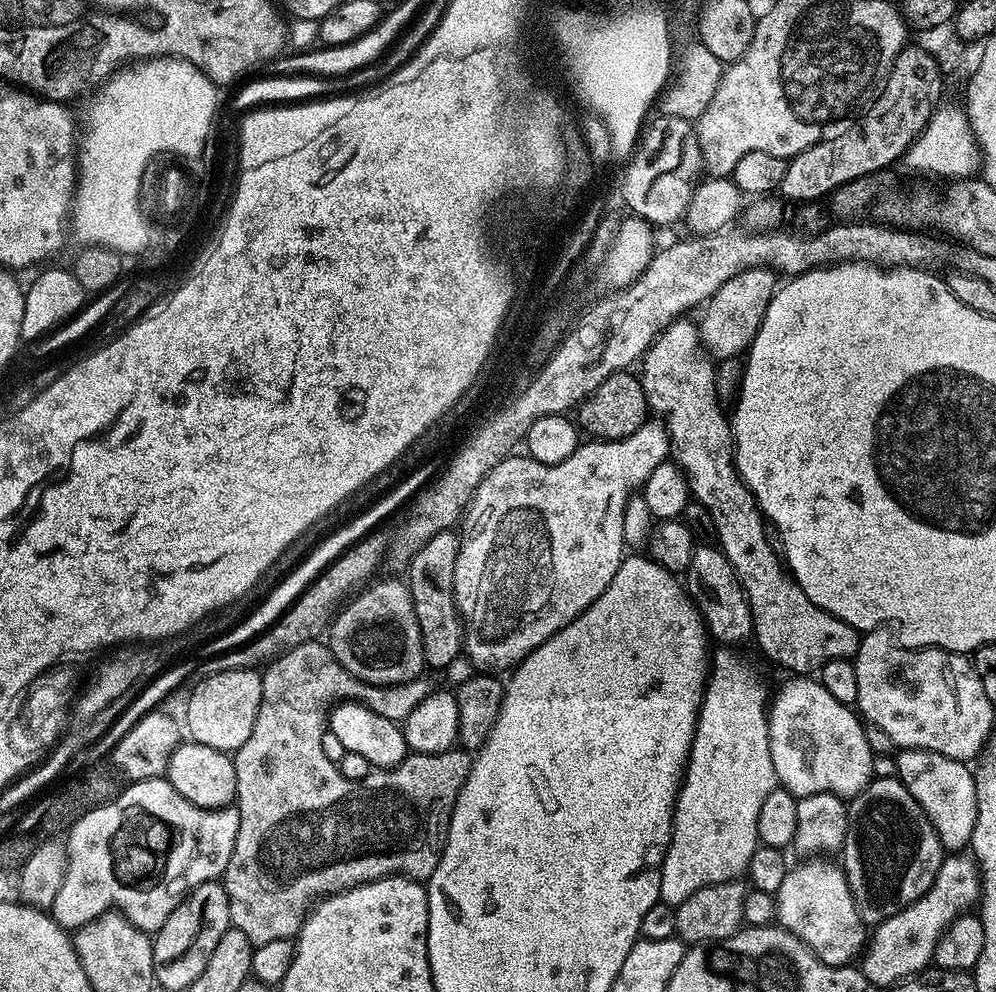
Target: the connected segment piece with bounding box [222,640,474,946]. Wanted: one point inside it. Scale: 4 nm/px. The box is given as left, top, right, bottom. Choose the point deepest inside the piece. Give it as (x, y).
(305, 831)

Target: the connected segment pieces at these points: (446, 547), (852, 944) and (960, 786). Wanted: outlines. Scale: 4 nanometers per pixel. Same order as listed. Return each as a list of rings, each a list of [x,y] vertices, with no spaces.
[[[452,530],[439,532],[419,547],[408,564],[406,583],[414,602],[414,612],[418,614],[418,626],[422,630],[424,662],[429,669],[448,668],[464,652],[464,622],[456,608],[454,594],[454,564],[458,562],[460,537]]]
[[[808,858],[805,864],[789,867],[786,878],[782,878],[782,886],[774,893],[776,898],[776,920],[779,927],[788,929],[794,933],[800,940],[806,942],[812,948],[820,960],[827,964],[837,966],[848,966],[853,963],[852,960],[861,955],[866,948],[866,925],[860,912],[856,908],[856,903],[852,897],[852,891],[848,885],[848,879],[844,876],[843,867],[836,864],[832,858],[830,860],[814,860],[818,858]]]
[[[902,748],[895,753],[896,776],[914,794],[922,810],[932,819],[940,843],[948,850],[964,850],[971,845],[974,822],[978,822],[976,777],[965,761],[946,758],[921,748]]]

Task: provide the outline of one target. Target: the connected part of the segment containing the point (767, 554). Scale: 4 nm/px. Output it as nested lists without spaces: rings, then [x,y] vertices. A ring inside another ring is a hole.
[[[688,318],[673,320],[644,353],[644,369],[639,369],[638,375],[649,409],[664,416],[660,418],[668,429],[670,456],[688,480],[691,499],[714,518],[718,548],[729,560],[748,599],[754,640],[774,663],[789,668],[792,674],[812,674],[834,658],[855,657],[861,633],[814,606],[786,571],[774,544],[772,549],[764,537],[766,521],[730,455],[734,448],[732,430],[725,409],[720,409],[713,357],[702,343],[699,327],[692,324]]]

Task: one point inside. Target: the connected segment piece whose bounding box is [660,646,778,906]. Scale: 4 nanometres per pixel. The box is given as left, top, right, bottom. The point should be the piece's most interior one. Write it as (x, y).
(729, 771)

